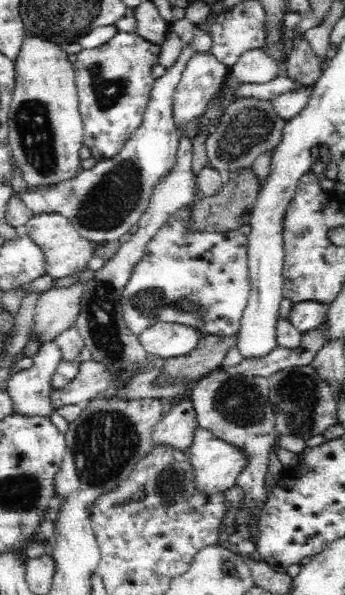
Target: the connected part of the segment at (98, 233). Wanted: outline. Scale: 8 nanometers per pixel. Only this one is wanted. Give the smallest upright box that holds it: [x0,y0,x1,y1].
[17,42,195,242]

